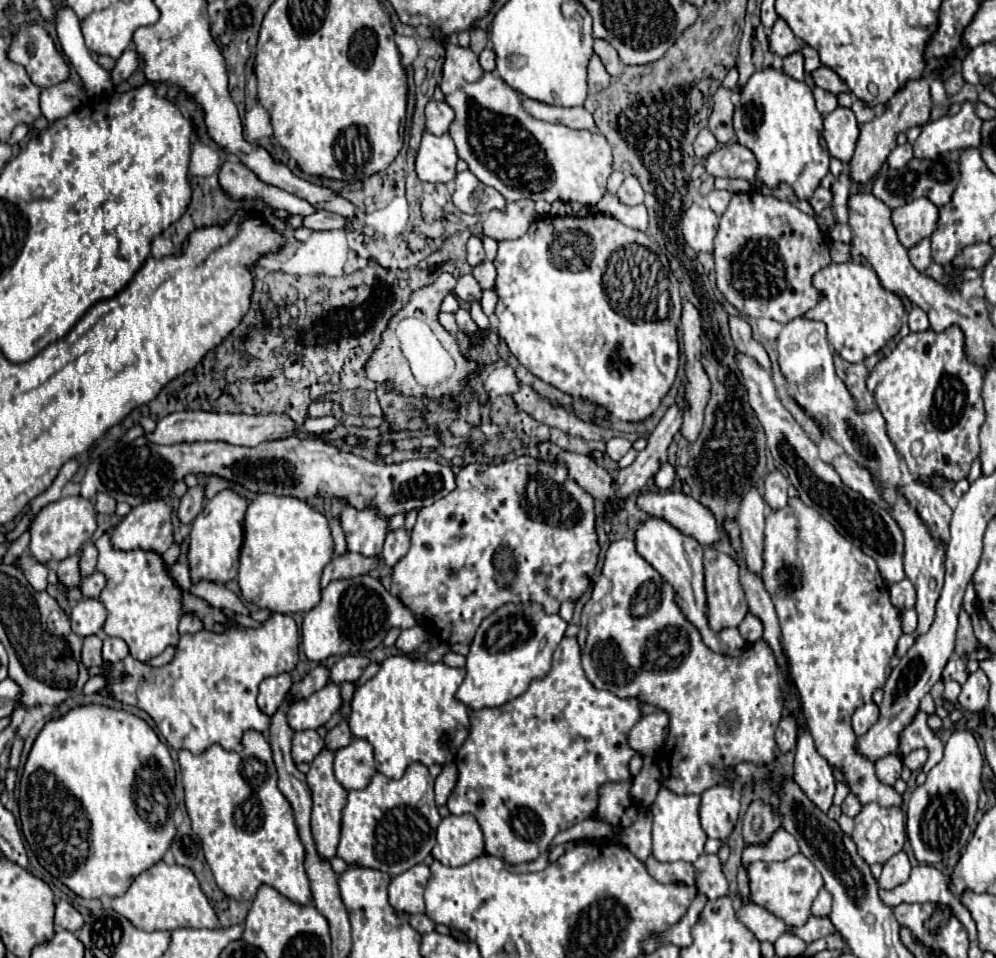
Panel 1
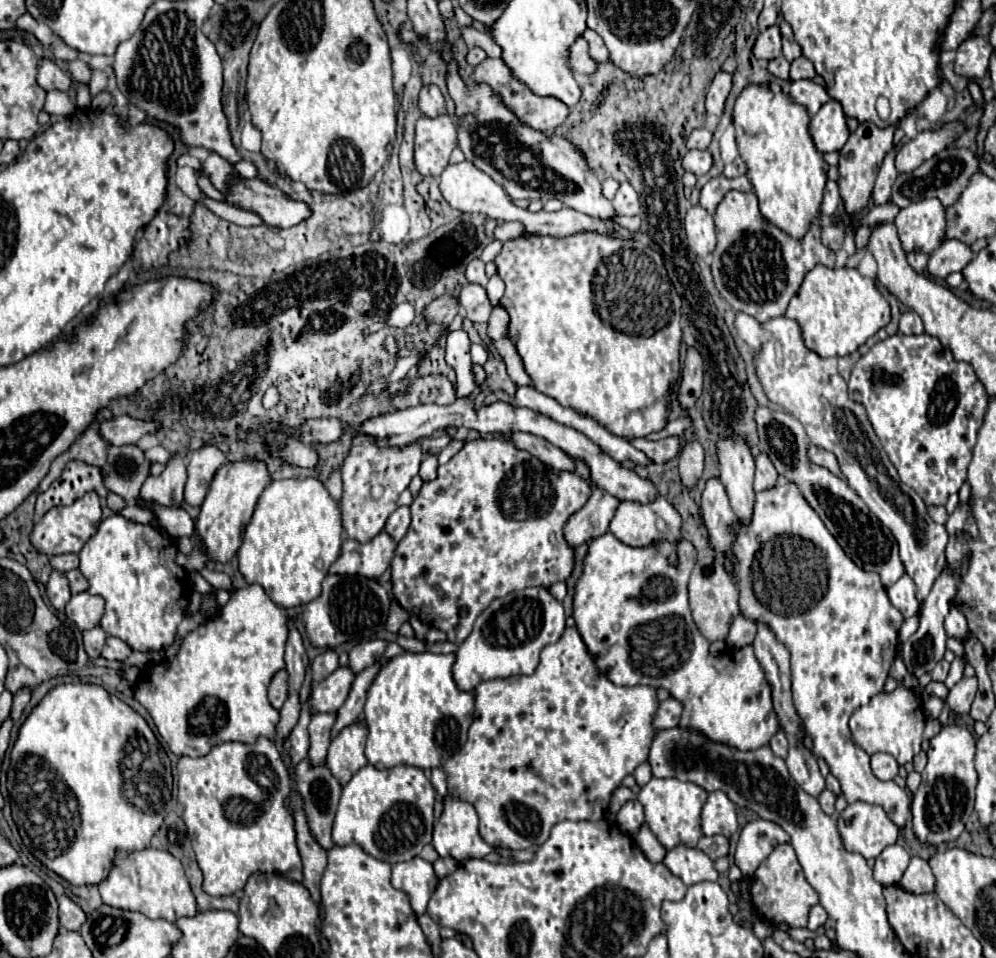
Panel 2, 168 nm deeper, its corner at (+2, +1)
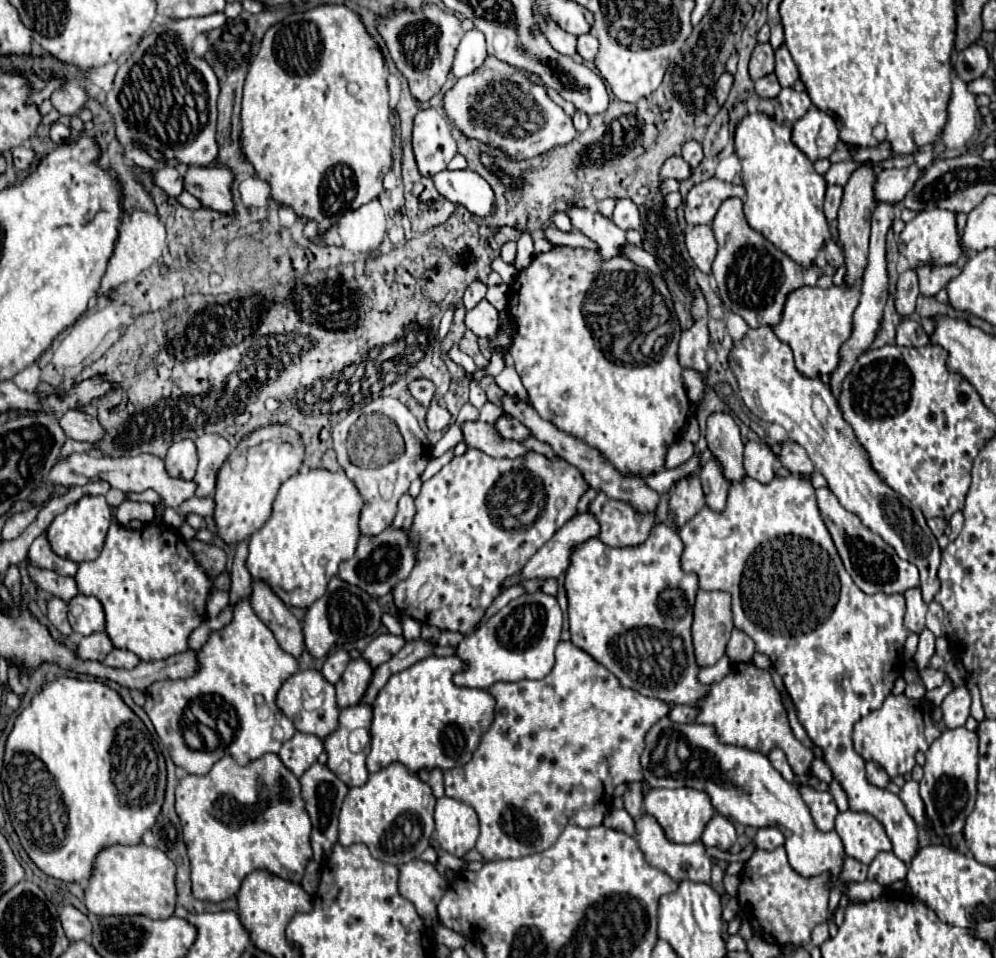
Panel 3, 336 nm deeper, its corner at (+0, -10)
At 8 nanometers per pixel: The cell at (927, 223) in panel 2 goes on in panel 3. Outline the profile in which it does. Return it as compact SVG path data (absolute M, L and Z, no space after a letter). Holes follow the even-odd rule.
M931 209L931 211L917 213L915 219L911 219L899 235L899 253L907 257L911 267L959 263L961 247L959 247L959 239L957 239L955 215L945 209Z

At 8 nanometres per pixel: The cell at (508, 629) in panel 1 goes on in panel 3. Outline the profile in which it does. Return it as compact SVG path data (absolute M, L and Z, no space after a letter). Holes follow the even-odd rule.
M537 591L509 601L499 613L483 623L473 635L465 637L457 647L457 657L463 659L465 669L453 677L459 687L487 689L497 681L543 679L555 663L555 647L561 639L563 613L555 597Z

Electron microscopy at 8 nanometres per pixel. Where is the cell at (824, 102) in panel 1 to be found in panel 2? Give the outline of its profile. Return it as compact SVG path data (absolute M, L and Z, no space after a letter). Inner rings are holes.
M811 80L791 82L787 94L789 94L789 98L795 104L801 104L811 116L817 114L817 110L821 108L821 104L825 104L829 100L825 88L819 86L819 84L815 84L815 82L811 82Z

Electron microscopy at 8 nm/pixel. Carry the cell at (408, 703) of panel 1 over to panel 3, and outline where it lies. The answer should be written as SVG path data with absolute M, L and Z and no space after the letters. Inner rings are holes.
M427 657L419 663L411 665L409 669L391 675L391 679L385 683L385 687L379 691L375 703L373 703L373 725L371 725L371 749L367 755L367 769L369 773L381 771L383 767L389 767L391 763L403 763L411 775L417 775L421 769L433 771L433 769L451 769L465 765L473 751L479 745L479 737L487 725L491 725L493 719L493 707L495 699L483 691L483 689L467 689L467 687L455 687L451 677L463 669L463 661L453 657Z

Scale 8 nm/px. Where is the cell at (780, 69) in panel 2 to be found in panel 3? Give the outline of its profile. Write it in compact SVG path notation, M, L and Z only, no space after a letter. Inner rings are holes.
M775 73L765 75L763 79L757 79L757 81L755 81L755 91L757 91L759 97L763 97L763 99L777 97L779 91L781 91L781 87L779 87L779 81L775 79Z

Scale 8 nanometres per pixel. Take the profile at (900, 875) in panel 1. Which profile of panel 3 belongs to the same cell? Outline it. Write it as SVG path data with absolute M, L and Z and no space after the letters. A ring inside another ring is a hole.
M879 853L875 861L869 865L867 879L877 881L881 887L891 887L897 881L907 877L907 863L901 861L895 853Z

